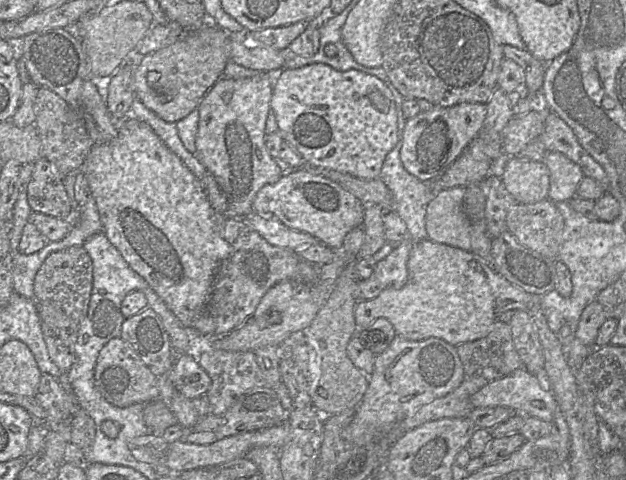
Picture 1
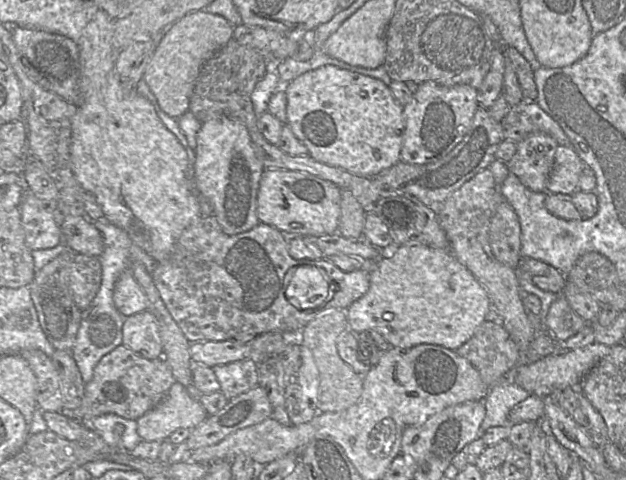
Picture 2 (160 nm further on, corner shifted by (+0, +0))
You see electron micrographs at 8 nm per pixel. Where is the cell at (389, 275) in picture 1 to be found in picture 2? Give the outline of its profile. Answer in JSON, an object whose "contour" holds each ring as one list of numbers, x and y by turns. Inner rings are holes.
{"contour":[[215,215,201,216,194,220,179,237,168,259,156,263,152,272,153,281,169,313,190,343,225,341,234,339,251,342,266,333,296,335,312,320,328,310,346,311,352,303,361,298,369,289,370,268,344,272,327,258,318,260,296,260,288,252,288,237,278,229,258,223,252,229,235,235,226,234],[311,265,325,271,331,283,337,286,331,300,318,309,302,311,286,298,285,291,292,272,299,266]]}

